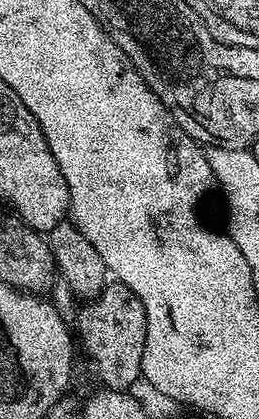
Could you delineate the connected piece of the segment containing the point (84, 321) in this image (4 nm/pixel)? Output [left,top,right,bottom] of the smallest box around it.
[76,282,146,390]

